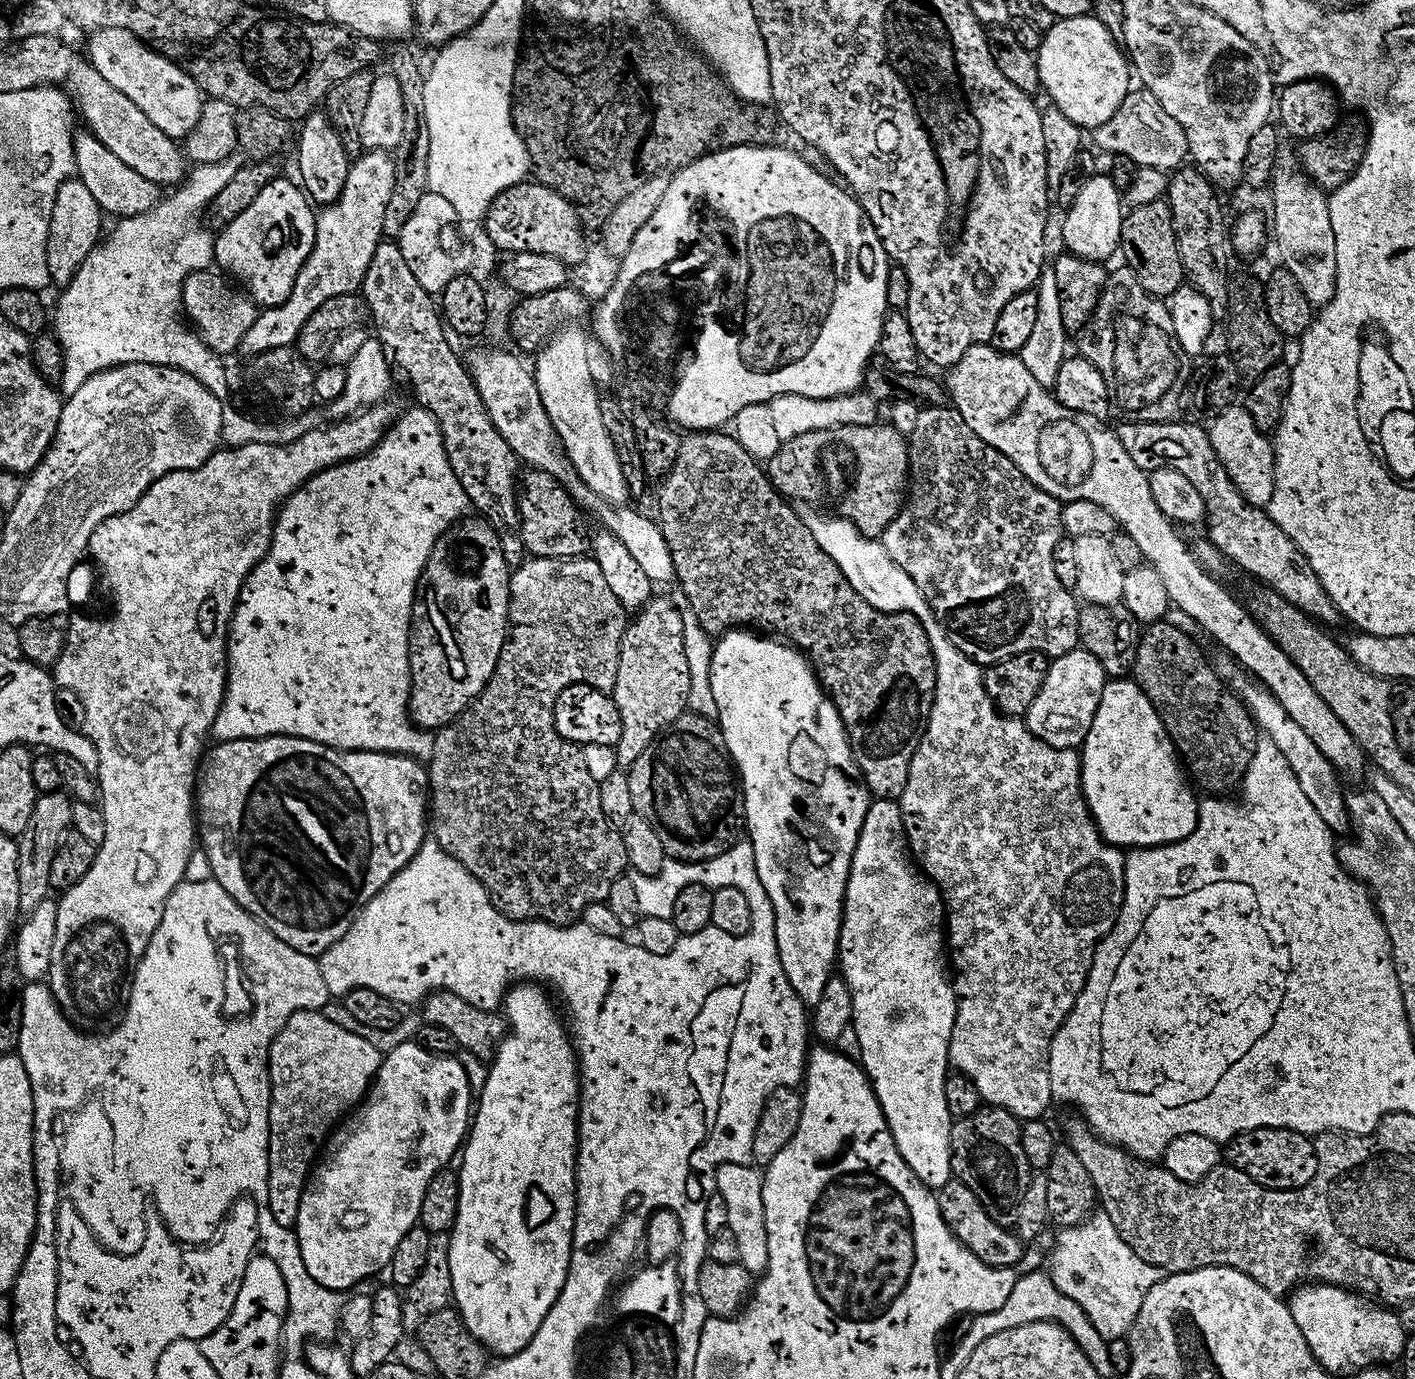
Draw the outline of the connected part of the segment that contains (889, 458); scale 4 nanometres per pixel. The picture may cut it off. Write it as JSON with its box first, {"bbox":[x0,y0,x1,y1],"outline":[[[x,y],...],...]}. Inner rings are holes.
{"bbox":[836,422,908,538],"outline":[[[877,422],[875,424],[851,424],[850,426],[846,426],[846,430],[842,430],[842,432],[839,432],[836,428],[836,438],[838,438],[838,440],[846,440],[846,444],[850,444],[852,448],[856,448],[856,454],[858,454],[858,460],[860,460],[860,476],[858,476],[856,494],[850,494],[850,498],[848,498],[848,502],[846,502],[846,506],[844,506],[846,514],[850,514],[849,522],[853,524],[863,536],[870,536],[873,538],[883,537],[886,526],[890,526],[890,522],[894,522],[894,518],[900,513],[900,509],[903,508],[906,503],[906,489],[908,486],[908,441],[905,433],[899,432],[898,429],[893,428],[891,423]]]}

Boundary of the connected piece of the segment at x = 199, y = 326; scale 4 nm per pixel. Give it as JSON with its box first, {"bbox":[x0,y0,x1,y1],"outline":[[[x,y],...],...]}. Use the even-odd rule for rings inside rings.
{"bbox":[180,271,258,354],"outline":[[[212,271],[192,272],[184,279],[184,289],[180,295],[182,312],[194,325],[195,331],[206,342],[206,346],[221,354],[232,351],[235,353],[240,347],[242,334],[246,334],[250,326],[254,326],[258,305],[251,296],[229,283],[219,271]]]}

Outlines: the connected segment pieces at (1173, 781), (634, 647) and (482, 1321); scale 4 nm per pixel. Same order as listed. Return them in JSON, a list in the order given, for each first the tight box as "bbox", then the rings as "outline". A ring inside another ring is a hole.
[{"bbox":[1079,678,1198,850],"outline":[[[1112,678],[1105,683],[1102,690],[1102,698],[1098,698],[1098,710],[1094,710],[1094,722],[1090,722],[1090,730],[1086,734],[1079,753],[1080,785],[1084,791],[1084,800],[1088,803],[1088,813],[1092,815],[1092,821],[1096,823],[1096,828],[1100,831],[1100,836],[1108,844],[1114,844],[1121,850],[1156,848],[1159,844],[1173,844],[1174,842],[1178,842],[1182,838],[1189,836],[1196,829],[1196,823],[1198,822],[1198,796],[1192,793],[1193,785],[1186,779],[1186,772],[1182,767],[1182,761],[1176,755],[1176,748],[1172,745],[1170,734],[1164,728],[1162,718],[1158,718],[1158,714],[1150,702],[1150,698],[1146,698],[1146,694],[1142,694],[1142,690],[1136,685],[1135,680],[1131,678]]]},{"bbox":[610,594,690,770],"outline":[[[660,594],[653,595],[652,599],[627,621],[627,628],[621,638],[617,684],[610,693],[618,706],[622,722],[622,734],[614,746],[617,769],[627,770],[634,762],[638,762],[638,754],[642,754],[642,750],[646,750],[646,746],[650,746],[650,742],[654,742],[665,728],[684,715],[688,708],[689,694],[690,666],[686,662],[686,649],[682,647],[682,614],[668,596],[666,598]]]},{"bbox":[448,986,580,1358],"outline":[[[540,986],[509,987],[504,997],[502,1012],[510,1027],[504,1039],[496,1045],[494,1059],[487,1065],[488,1077],[485,1078],[484,1085],[478,1088],[474,1115],[471,1117],[468,1134],[462,1145],[465,1157],[458,1173],[460,1177],[458,1214],[450,1233],[452,1241],[448,1247],[452,1299],[456,1311],[460,1313],[470,1334],[474,1334],[474,1338],[478,1338],[478,1342],[484,1345],[489,1353],[500,1358],[512,1356],[518,1350],[522,1350],[530,1342],[530,1338],[538,1334],[538,1326],[542,1326],[542,1318],[546,1318],[550,1306],[554,1306],[566,1282],[572,1253],[572,1235],[576,1221],[576,1146],[580,1119],[580,1073],[569,1029],[563,1019],[560,1021],[556,1017],[556,1008],[552,1005],[551,999],[553,1000],[553,997]]]}]

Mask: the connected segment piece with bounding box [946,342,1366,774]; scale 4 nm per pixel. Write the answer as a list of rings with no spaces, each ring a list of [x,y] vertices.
[[[988,342],[970,346],[970,350],[966,350],[959,362],[947,369],[946,376],[946,392],[950,397],[951,407],[962,414],[966,426],[970,426],[970,430],[974,430],[974,434],[978,434],[982,442],[1006,454],[1006,458],[1010,458],[1010,462],[1014,462],[1014,466],[1018,466],[1018,470],[1022,470],[1022,474],[1026,474],[1026,478],[1030,478],[1034,486],[1046,490],[1046,494],[1054,499],[1061,502],[1086,499],[1087,502],[1096,502],[1108,510],[1119,527],[1138,542],[1143,559],[1162,578],[1169,605],[1188,614],[1197,629],[1200,627],[1210,639],[1217,640],[1233,656],[1229,657],[1239,667],[1263,684],[1270,694],[1274,694],[1274,698],[1282,702],[1282,710],[1286,710],[1286,714],[1290,714],[1290,718],[1294,718],[1299,728],[1314,741],[1314,746],[1318,746],[1318,750],[1326,754],[1337,773],[1363,770],[1364,764],[1366,765],[1364,750],[1352,737],[1350,730],[1346,730],[1346,726],[1338,722],[1338,714],[1334,714],[1334,710],[1330,710],[1330,706],[1326,706],[1326,702],[1318,698],[1318,690],[1310,686],[1306,674],[1302,674],[1302,670],[1298,670],[1298,666],[1294,666],[1287,654],[1265,634],[1264,627],[1252,617],[1251,611],[1245,605],[1243,608],[1216,581],[1217,577],[1197,562],[1191,547],[1187,543],[1184,545],[1183,538],[1176,533],[1178,530],[1173,521],[1168,520],[1162,510],[1158,510],[1154,494],[1150,494],[1149,473],[1134,466],[1134,458],[1126,454],[1119,435],[1113,429],[1111,432],[1105,421],[1062,406],[1062,402],[1058,402],[1055,395],[1042,387],[1034,379],[1034,374],[1030,374],[1030,370],[1026,370],[1019,355],[1000,352]]]

